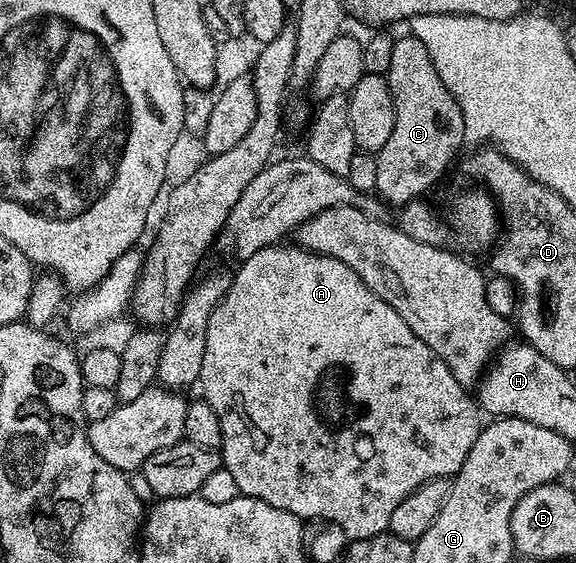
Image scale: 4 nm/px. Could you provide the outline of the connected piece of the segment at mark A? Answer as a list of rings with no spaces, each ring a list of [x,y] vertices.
[[[290,245],[266,247],[253,257],[242,260],[238,264],[239,272],[231,275],[229,293],[213,309],[213,317],[209,317],[209,329],[205,333],[205,361],[201,365],[198,386],[203,387],[202,398],[213,405],[221,420],[221,437],[223,446],[223,467],[231,474],[240,496],[248,499],[260,499],[265,505],[273,505],[273,509],[285,509],[285,513],[293,513],[301,520],[323,519],[327,523],[336,523],[345,529],[348,540],[377,537],[387,531],[389,517],[393,517],[393,509],[401,505],[411,493],[430,479],[446,479],[453,477],[465,465],[465,457],[469,457],[469,449],[473,449],[473,441],[477,441],[481,430],[479,423],[480,408],[476,400],[469,396],[468,388],[462,387],[453,377],[449,365],[441,361],[409,325],[349,265],[337,261],[328,255],[318,255],[307,251],[304,247]]]

